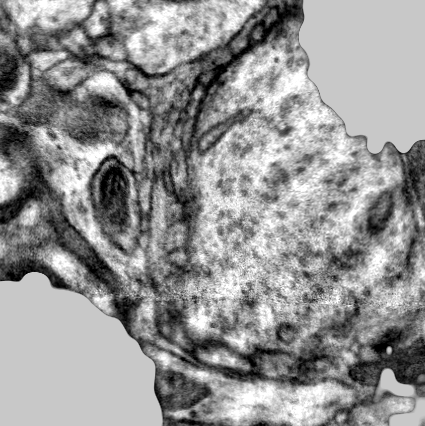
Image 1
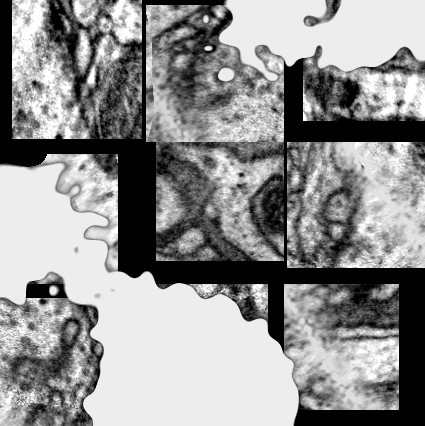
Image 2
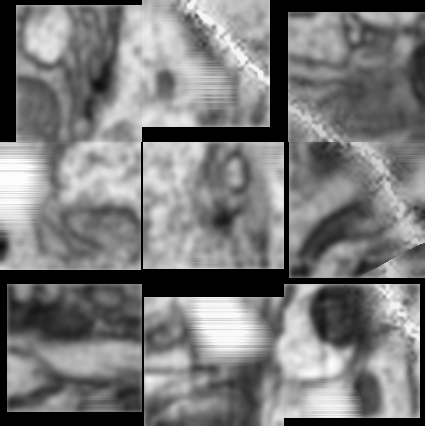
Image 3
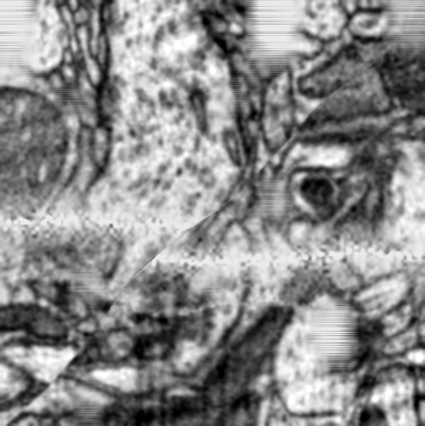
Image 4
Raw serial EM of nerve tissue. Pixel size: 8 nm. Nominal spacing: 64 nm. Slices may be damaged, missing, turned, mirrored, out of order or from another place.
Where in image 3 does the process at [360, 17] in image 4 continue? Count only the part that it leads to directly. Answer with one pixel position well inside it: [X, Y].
[367, 58]

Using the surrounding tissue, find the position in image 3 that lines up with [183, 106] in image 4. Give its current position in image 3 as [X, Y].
[150, 91]

